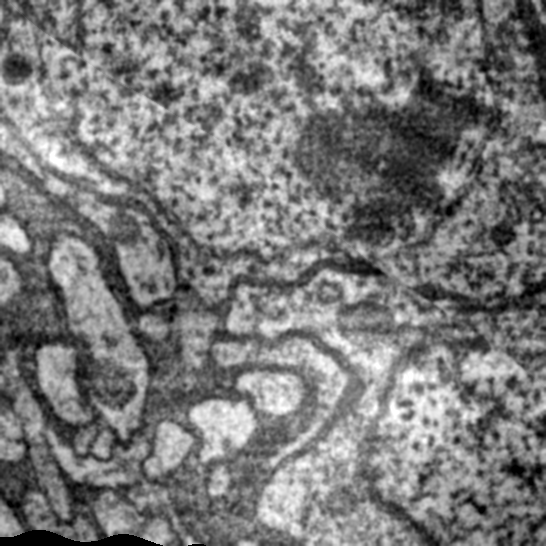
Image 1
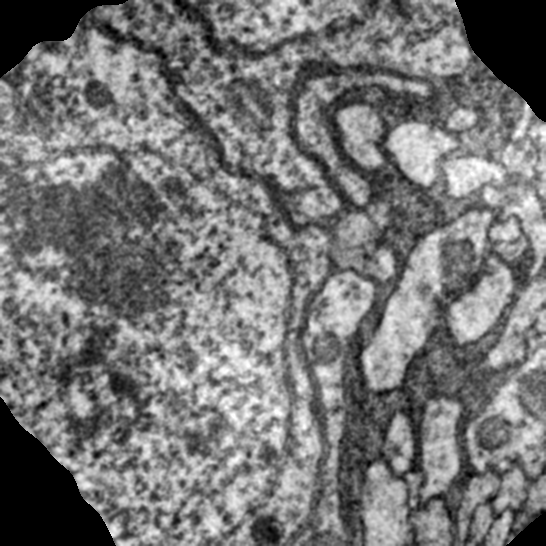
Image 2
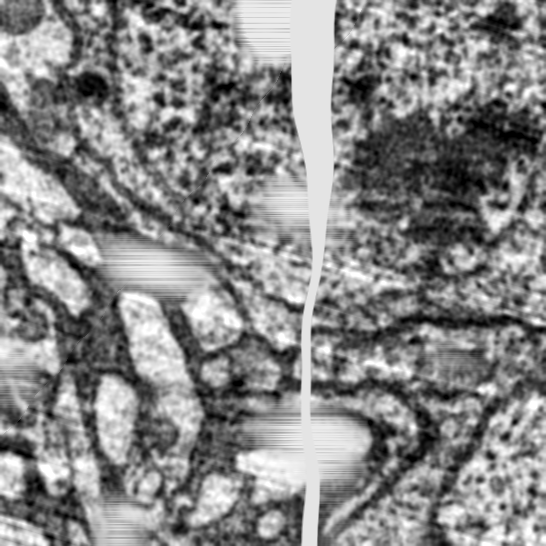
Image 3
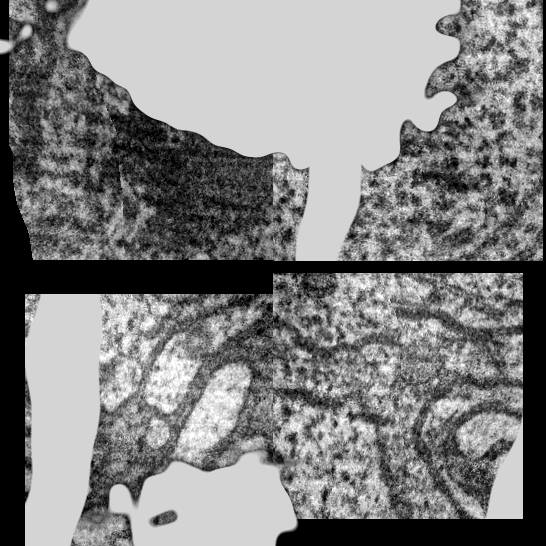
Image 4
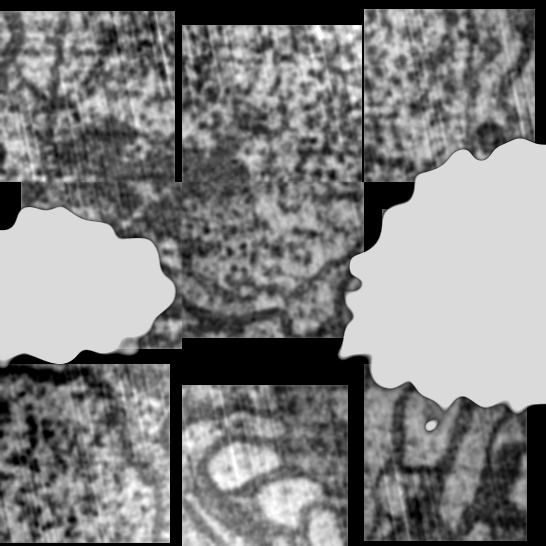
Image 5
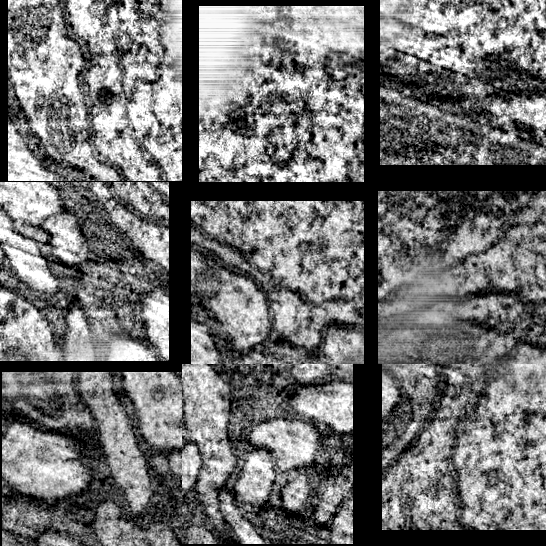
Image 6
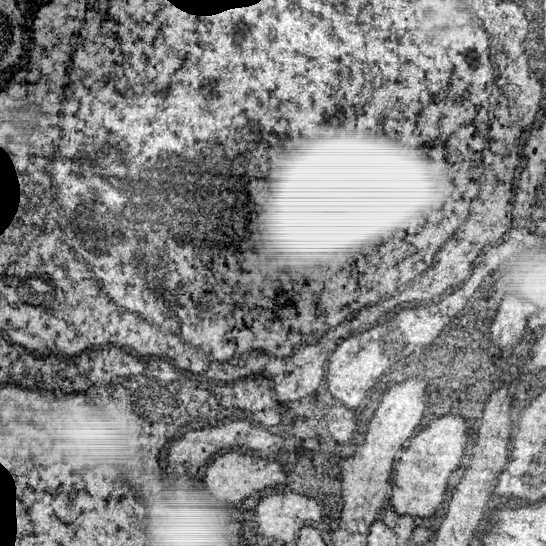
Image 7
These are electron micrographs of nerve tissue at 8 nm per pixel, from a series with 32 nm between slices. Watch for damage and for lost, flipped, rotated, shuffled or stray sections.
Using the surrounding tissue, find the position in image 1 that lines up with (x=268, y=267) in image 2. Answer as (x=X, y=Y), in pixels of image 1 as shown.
(x=222, y=235)

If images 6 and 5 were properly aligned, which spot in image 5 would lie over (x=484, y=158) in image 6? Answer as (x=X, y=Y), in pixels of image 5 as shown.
(x=151, y=199)

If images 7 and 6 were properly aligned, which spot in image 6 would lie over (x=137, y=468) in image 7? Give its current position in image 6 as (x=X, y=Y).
(x=464, y=386)

